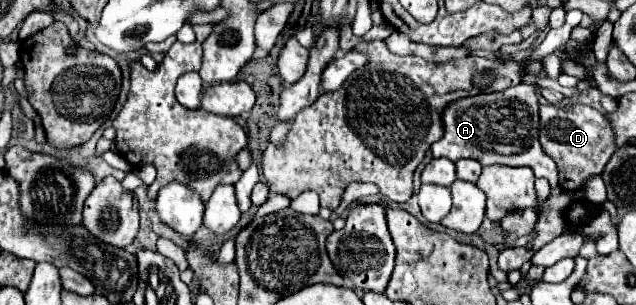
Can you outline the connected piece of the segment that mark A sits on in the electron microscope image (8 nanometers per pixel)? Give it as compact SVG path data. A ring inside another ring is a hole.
M517 84L503 92L467 96L451 102L443 114L443 138L431 144L435 158L449 158L457 162L461 158L473 158L483 166L505 164L505 166L529 166L535 178L547 178L551 188L557 186L557 166L543 152L539 144L539 94L535 84Z

